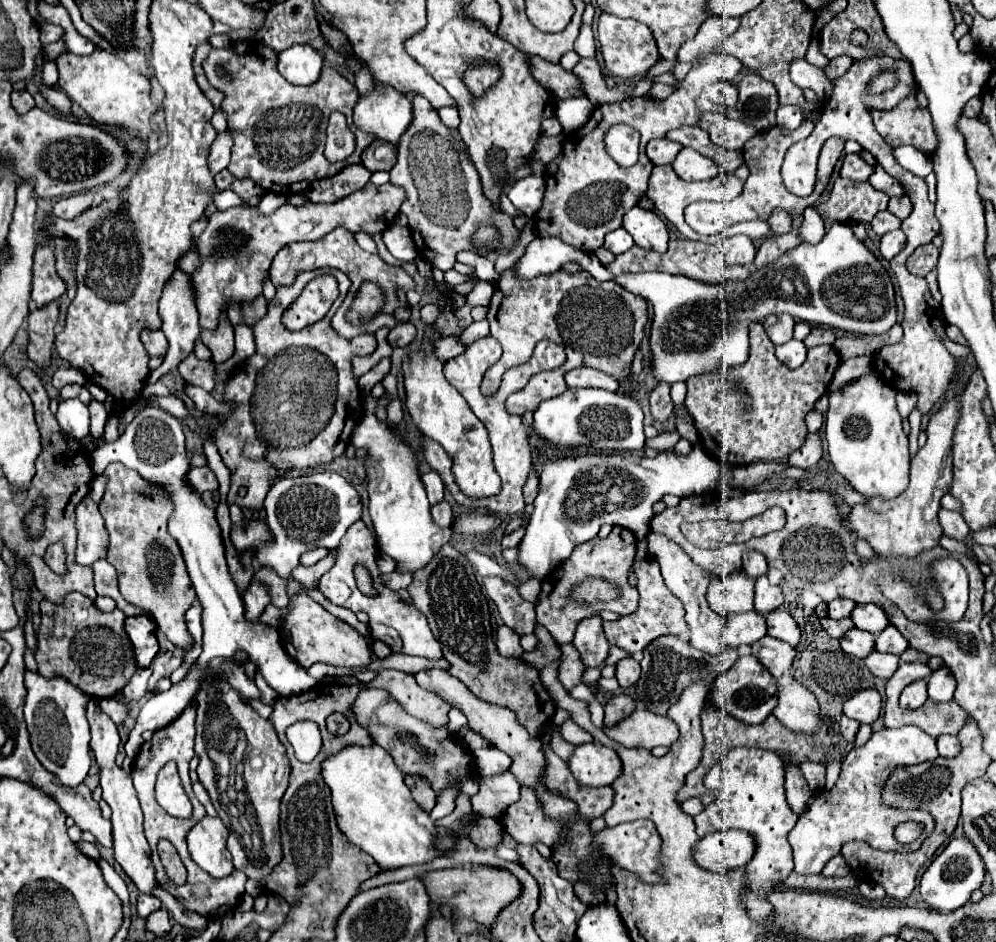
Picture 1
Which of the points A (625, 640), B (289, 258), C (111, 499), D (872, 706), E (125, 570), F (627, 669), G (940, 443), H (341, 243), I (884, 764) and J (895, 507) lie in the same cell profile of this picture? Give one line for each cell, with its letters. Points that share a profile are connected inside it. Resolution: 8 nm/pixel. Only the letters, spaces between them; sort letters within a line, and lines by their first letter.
A
B H
C E
D
F
G J
I

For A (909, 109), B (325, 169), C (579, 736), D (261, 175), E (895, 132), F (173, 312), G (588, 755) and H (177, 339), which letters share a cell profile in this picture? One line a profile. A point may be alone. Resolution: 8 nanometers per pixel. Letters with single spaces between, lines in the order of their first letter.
A E
B D
C
F H
G

